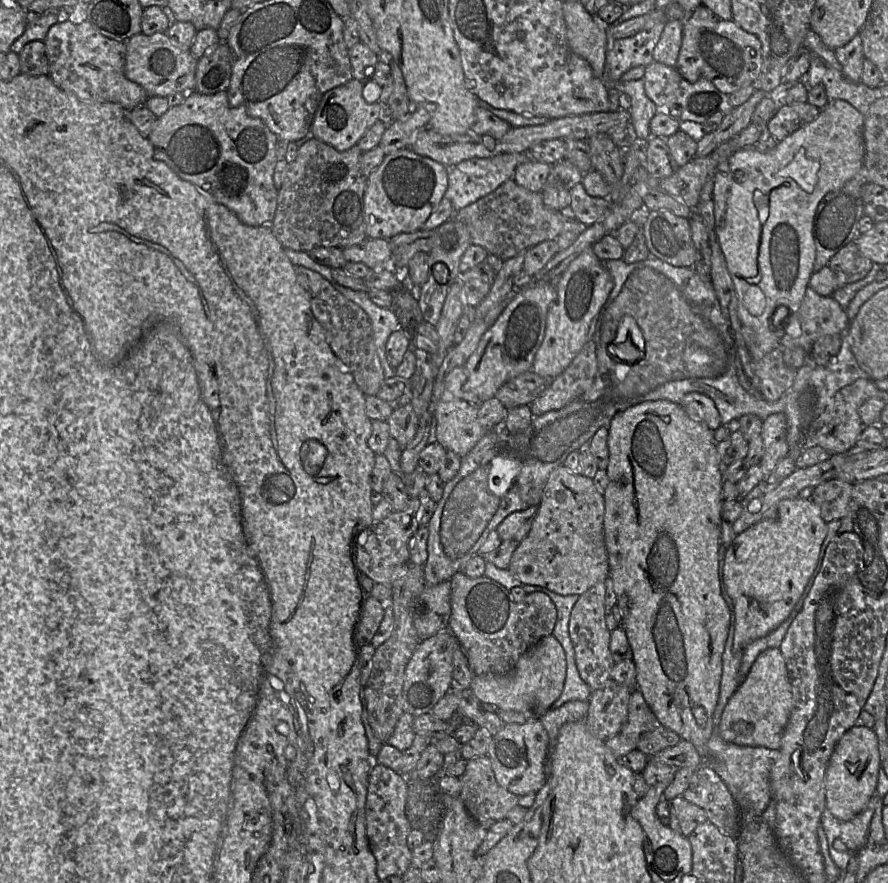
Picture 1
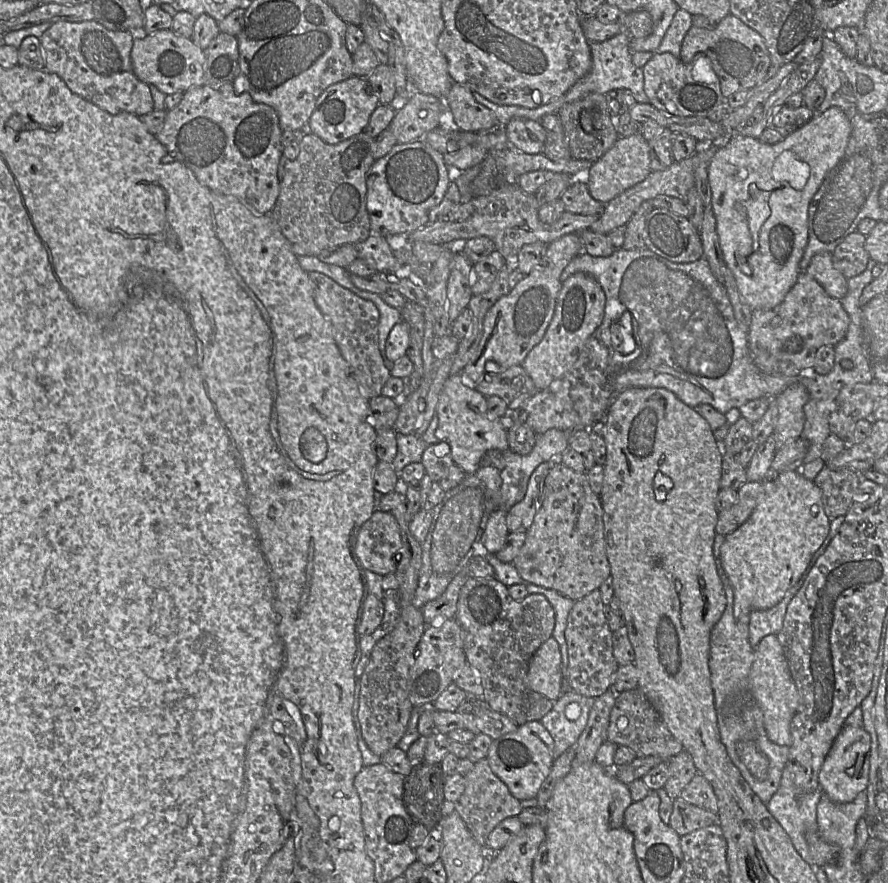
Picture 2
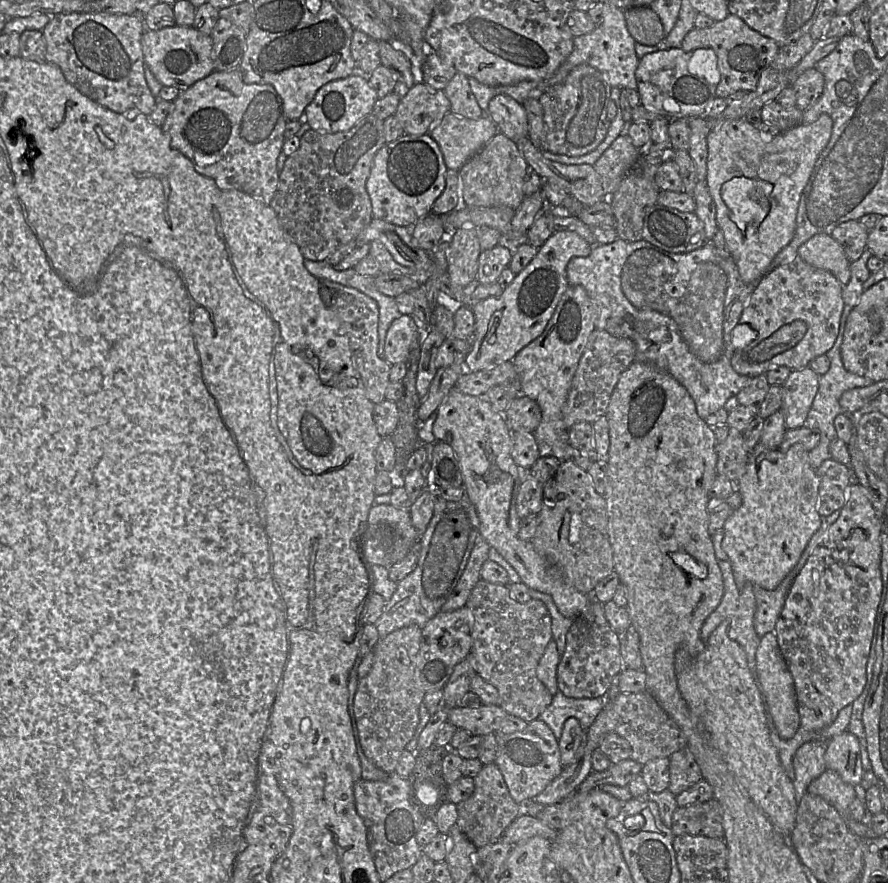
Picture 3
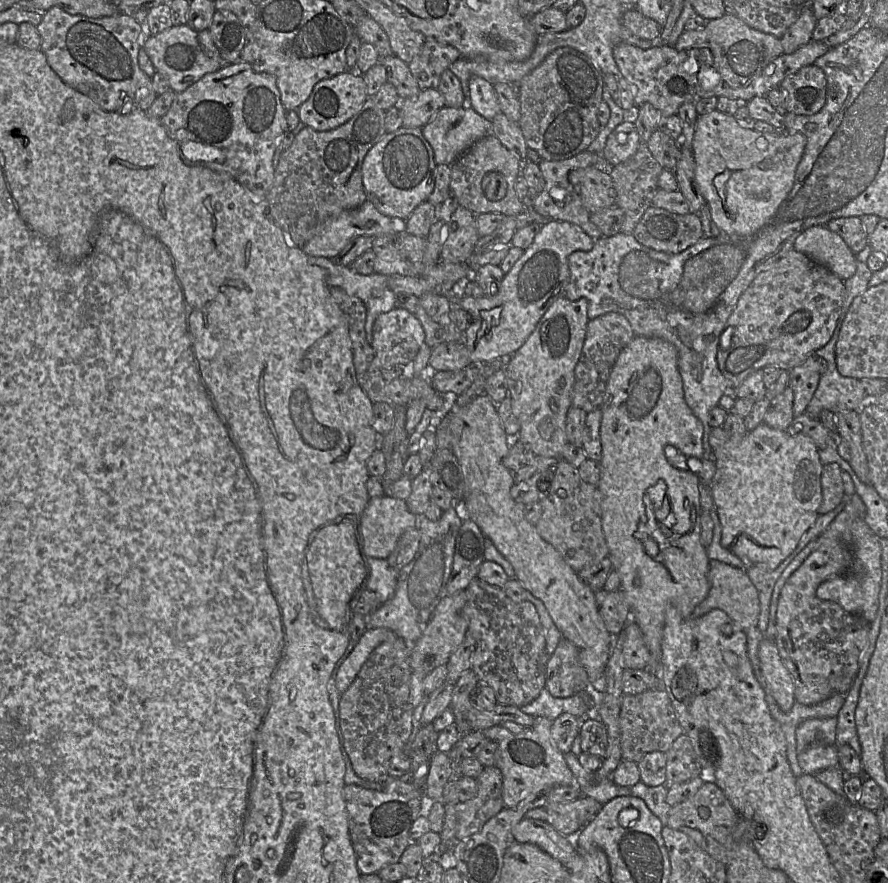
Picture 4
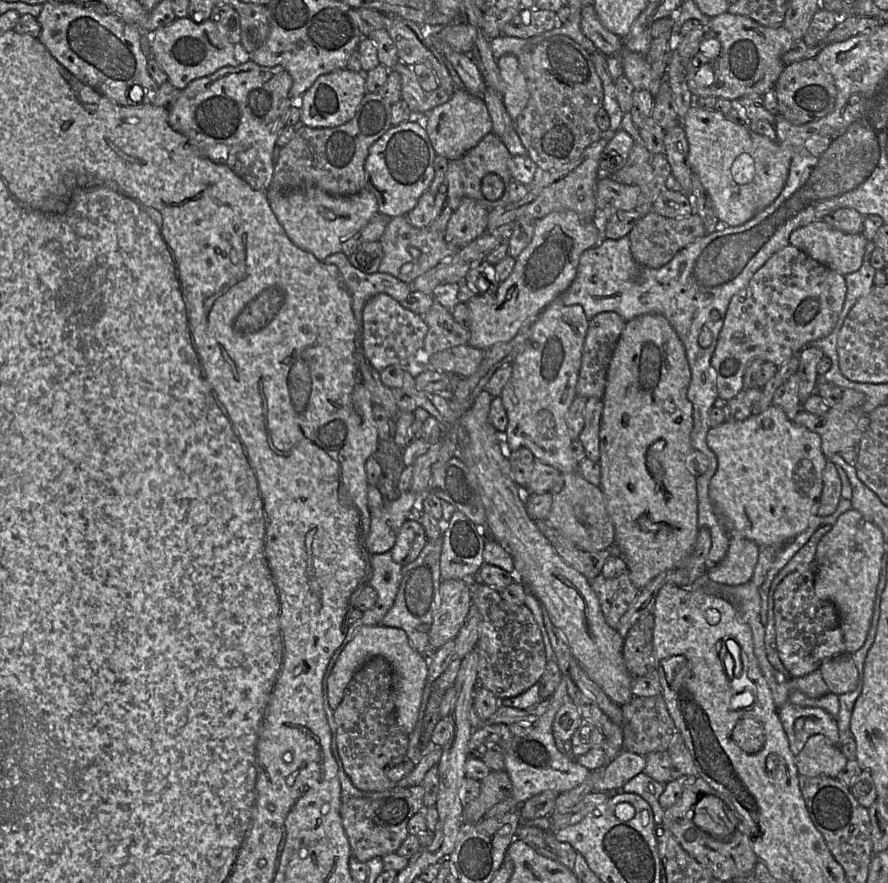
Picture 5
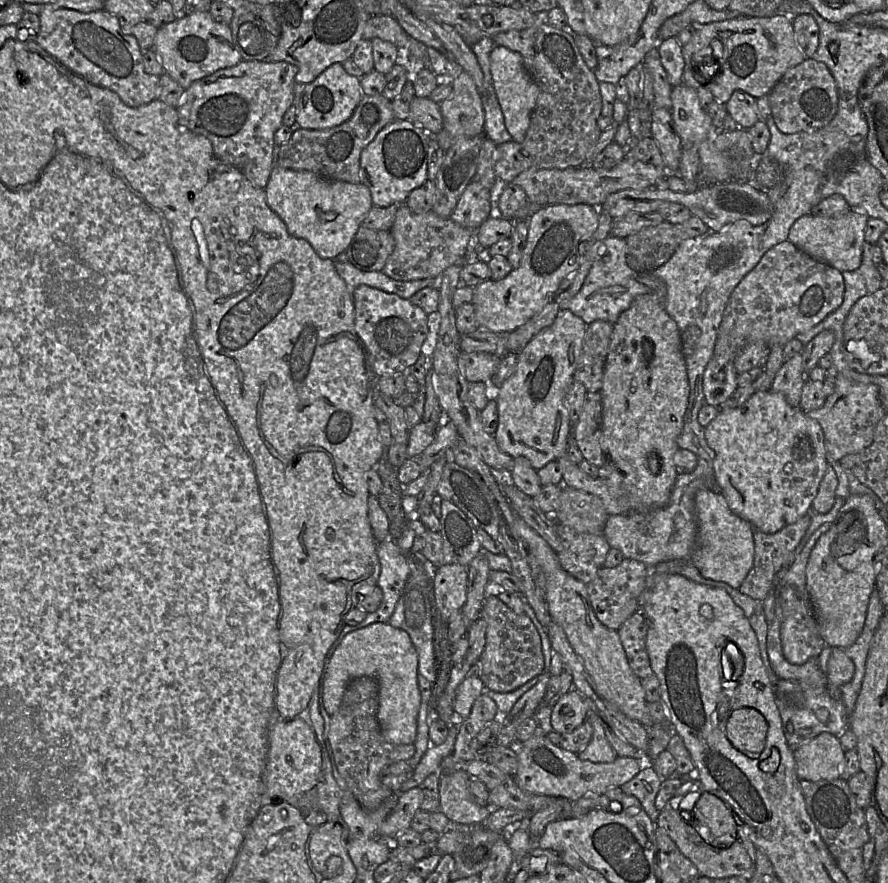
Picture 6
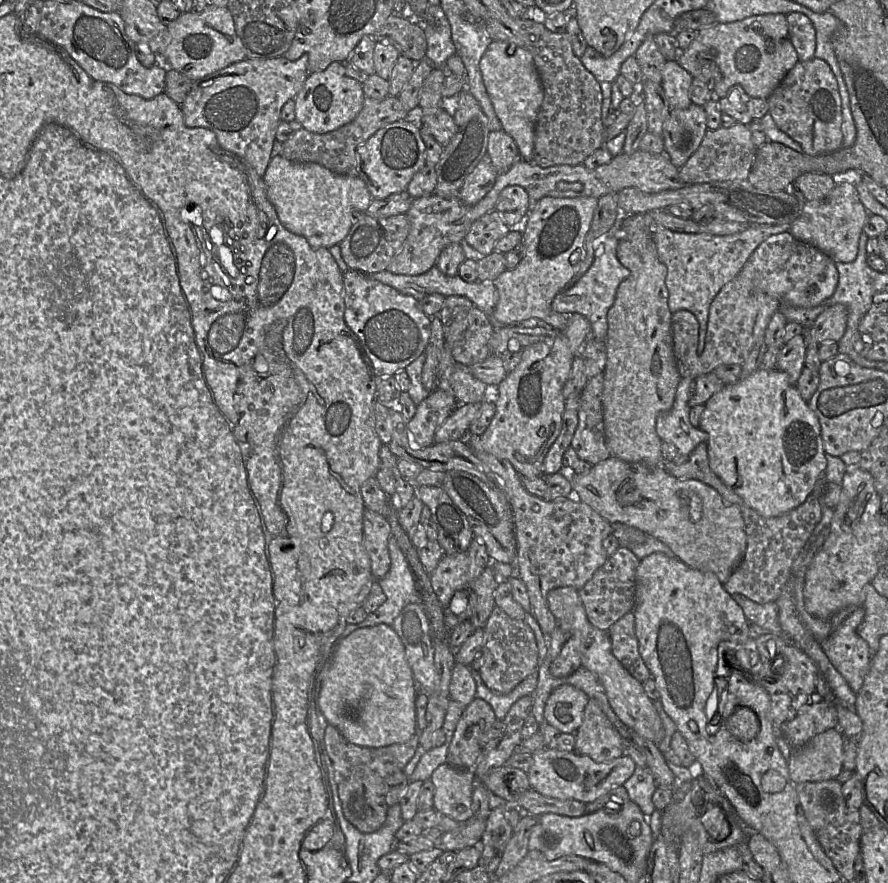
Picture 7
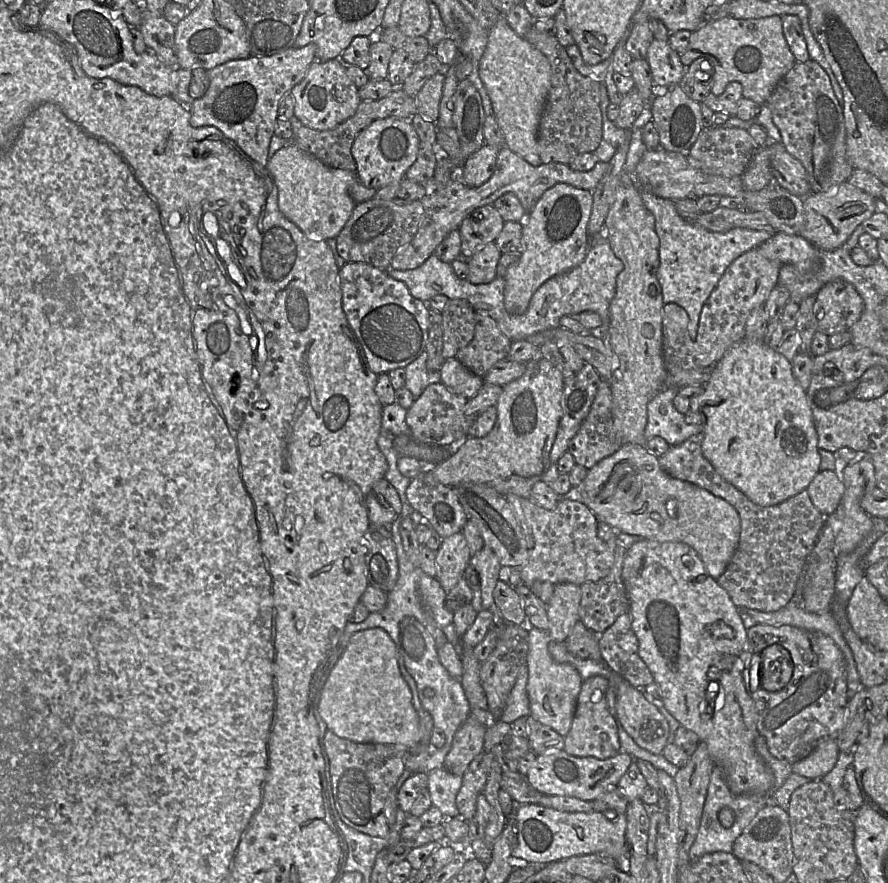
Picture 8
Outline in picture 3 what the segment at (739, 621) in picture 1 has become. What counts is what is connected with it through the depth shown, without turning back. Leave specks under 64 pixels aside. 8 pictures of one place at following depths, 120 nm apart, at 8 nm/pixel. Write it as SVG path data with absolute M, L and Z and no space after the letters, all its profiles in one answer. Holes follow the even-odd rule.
M800 443L789 450L768 450L757 445L749 453L746 471L735 484L742 496L741 506L725 521L722 549L728 555L735 581L739 587L746 583L766 590L776 589L798 563L812 536L820 529L822 517L817 511L820 478L809 462L809 451Z

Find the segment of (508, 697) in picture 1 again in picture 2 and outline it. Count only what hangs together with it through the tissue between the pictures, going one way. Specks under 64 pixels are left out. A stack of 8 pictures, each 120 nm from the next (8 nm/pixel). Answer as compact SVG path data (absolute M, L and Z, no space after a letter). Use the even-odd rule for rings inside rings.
M554 637L548 638L534 653L529 662L526 685L551 701L561 696L562 657Z

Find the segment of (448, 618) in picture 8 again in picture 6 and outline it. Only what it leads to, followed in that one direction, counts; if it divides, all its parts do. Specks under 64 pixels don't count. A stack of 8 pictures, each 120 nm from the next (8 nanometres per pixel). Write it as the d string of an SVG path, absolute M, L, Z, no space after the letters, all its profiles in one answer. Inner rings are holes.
M387 538L378 543L377 555L380 562L380 573L376 585L381 588L383 593L381 604L375 612L368 613L365 619L359 624L346 624L339 637L332 644L329 650L329 656L331 656L348 633L375 622L388 623L395 610L396 604L400 599L406 581L410 575L407 554L400 550L393 539Z

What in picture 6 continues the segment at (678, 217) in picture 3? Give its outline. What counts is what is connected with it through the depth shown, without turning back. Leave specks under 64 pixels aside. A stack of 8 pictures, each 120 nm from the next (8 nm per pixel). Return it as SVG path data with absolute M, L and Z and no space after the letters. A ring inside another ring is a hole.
M694 215L679 224L664 221L645 227L626 238L627 264L637 273L650 273L665 264L682 241L709 231L709 227Z

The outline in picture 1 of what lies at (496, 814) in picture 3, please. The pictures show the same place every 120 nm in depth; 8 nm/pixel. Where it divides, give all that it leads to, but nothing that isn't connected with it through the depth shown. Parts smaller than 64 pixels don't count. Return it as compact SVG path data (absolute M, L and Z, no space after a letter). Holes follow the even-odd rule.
M487 755L468 760L460 780L458 798L469 815L487 831L518 805L518 797L497 783Z

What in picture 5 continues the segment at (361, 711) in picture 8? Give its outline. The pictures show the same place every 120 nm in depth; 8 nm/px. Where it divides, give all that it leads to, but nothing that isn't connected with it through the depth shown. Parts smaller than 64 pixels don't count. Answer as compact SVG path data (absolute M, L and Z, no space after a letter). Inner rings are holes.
M381 624L359 628L339 654L327 680L328 703L334 711L342 701L345 689L356 671L373 657L384 657L392 666L394 675L393 700L397 726L409 735L415 728L428 677L428 656L418 653L405 631Z

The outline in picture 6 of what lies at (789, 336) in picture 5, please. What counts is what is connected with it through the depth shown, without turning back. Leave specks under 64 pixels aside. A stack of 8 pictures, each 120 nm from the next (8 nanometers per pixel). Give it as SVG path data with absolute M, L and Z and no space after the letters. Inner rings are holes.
M788 239L770 248L759 263L739 282L733 290L718 330L718 338L712 358L703 375L705 403L720 406L737 389L737 370L734 361L740 350L752 342L764 342L769 348L784 345L824 320L843 302L844 279L842 273L827 263L818 261L798 249Z

